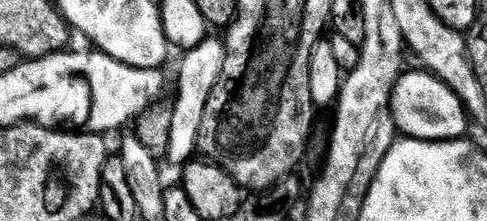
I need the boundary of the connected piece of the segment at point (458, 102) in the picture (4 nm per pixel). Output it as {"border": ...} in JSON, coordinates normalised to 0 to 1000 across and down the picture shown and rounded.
{"border":[[[879,312],[834,317],[815,376],[807,489],[815,561],[834,615],[860,629],[945,629],[967,575],[967,525],[957,462],[901,335]]]}

